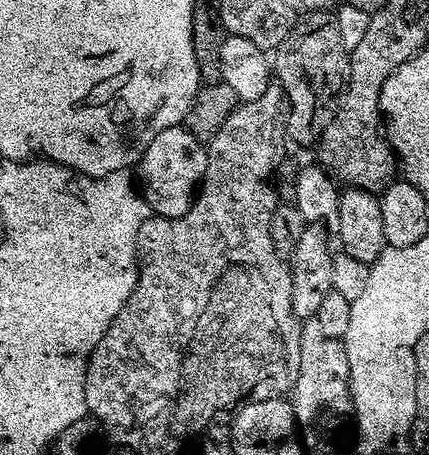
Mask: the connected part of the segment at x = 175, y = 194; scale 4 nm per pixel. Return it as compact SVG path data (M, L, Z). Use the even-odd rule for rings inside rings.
M186 126L161 130L161 134L149 142L137 165L138 183L148 209L164 220L181 218L194 204L206 169L207 150L204 141L195 137Z

